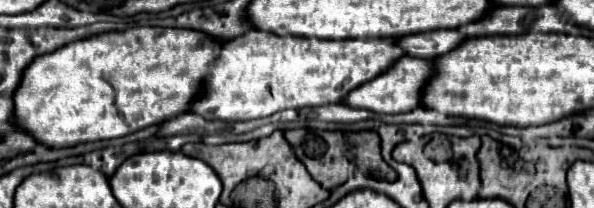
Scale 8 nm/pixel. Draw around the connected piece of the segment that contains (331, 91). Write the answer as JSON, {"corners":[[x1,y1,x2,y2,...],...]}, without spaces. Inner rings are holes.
{"corners":[[254,29,222,45,210,65,208,93,192,103,190,111,208,121,248,121,270,117,284,109,340,103,352,89,376,79,404,55,396,39,280,37]]}

